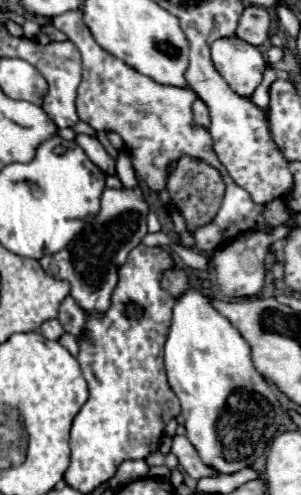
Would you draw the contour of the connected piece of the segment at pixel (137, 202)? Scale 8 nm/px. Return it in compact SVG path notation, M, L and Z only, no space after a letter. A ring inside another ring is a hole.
M142 186L134 188L106 188L100 196L100 212L84 230L60 252L44 256L40 260L42 268L60 280L70 284L70 296L88 312L104 312L110 306L110 294L118 282L118 268L126 262L132 248L136 248L148 234L146 216L150 212L150 202Z

